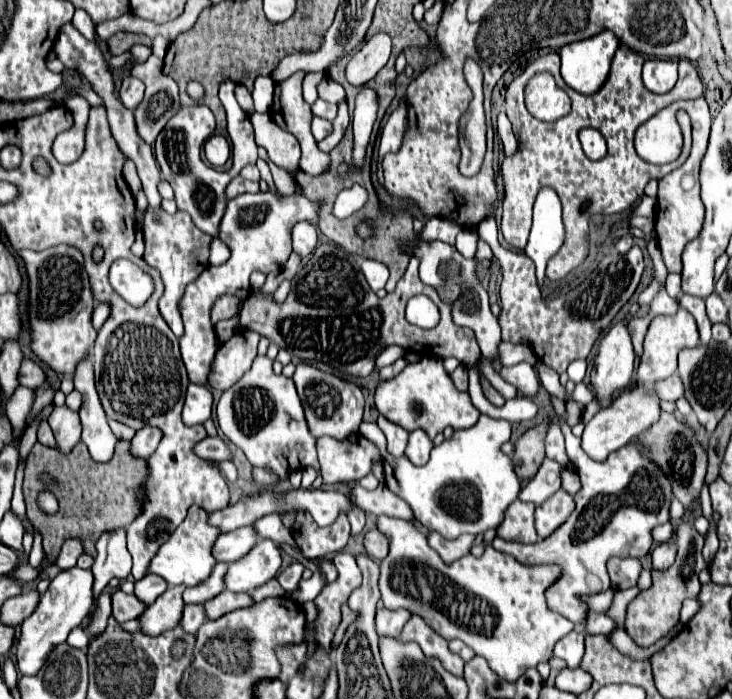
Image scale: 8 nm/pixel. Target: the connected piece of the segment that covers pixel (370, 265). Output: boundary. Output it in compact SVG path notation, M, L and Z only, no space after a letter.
M364 259L364 261L362 261L362 271L364 271L364 275L366 275L368 285L370 285L374 291L384 289L384 285L386 285L386 281L388 281L388 267L386 267L386 265L382 265L382 263L378 263L378 261L368 261L368 259Z

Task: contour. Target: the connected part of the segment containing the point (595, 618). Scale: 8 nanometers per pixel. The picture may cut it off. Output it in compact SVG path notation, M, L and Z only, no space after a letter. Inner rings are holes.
M590 613L584 621L584 633L586 635L600 635L600 633L610 633L616 629L616 623L604 615L604 613Z

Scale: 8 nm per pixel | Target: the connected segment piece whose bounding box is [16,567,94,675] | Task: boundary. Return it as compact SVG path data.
M72 567L66 571L60 571L52 581L44 595L40 595L40 603L36 605L36 611L24 623L20 625L20 635L16 639L16 669L20 675L36 675L40 667L44 665L44 659L54 649L54 645L66 641L68 633L84 621L84 617L90 613L94 605L92 595L92 571Z

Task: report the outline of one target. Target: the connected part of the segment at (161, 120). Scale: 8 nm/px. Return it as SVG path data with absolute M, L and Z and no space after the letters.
M150 55L150 59L130 69L131 75L141 79L146 86L142 103L134 109L136 129L146 143L154 143L158 131L162 131L166 121L180 109L178 85L164 75L163 66L162 59Z

